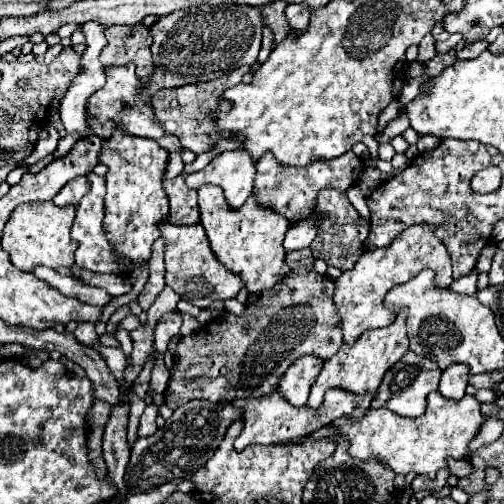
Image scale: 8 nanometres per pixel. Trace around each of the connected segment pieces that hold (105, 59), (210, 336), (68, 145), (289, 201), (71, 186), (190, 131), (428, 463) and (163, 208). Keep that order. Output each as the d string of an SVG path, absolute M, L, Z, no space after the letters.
M134 24L134 26L112 26L106 30L108 44L100 54L100 62L104 68L120 66L120 64L136 64L136 74L142 78L140 88L148 82L154 72L154 62L150 54L152 36L148 26Z
M310 248L296 250L286 254L286 264L290 272L286 278L276 284L276 288L262 292L256 304L248 304L242 316L224 312L218 320L208 322L198 332L184 336L176 346L176 358L172 364L172 374L168 380L168 394L164 394L164 402L170 410L176 410L190 400L210 400L210 402L230 402L234 398L260 398L276 390L276 382L286 372L290 364L294 364L300 356L318 356L322 360L332 358L342 346L340 318L336 314L336 306L332 302L334 282L326 276L314 272L314 258Z
M66 134L64 138L60 138L60 142L58 142L58 148L52 152L52 156L54 156L54 160L58 160L58 158L64 158L70 150L72 150L72 146L76 144L80 140L80 136L72 136L72 134Z
M350 150L338 158L332 158L328 162L314 162L306 168L284 168L280 166L272 154L262 156L256 164L256 178L254 178L254 196L258 198L258 204L262 208L272 208L274 212L280 212L290 222L300 222L308 218L314 200L320 190L324 188L336 188L346 190L348 186L356 184L358 176L362 174L362 160Z
M80 176L80 178L74 178L70 180L54 198L54 204L56 206L74 206L82 200L82 196L90 190L90 180L86 176Z
M232 70L216 80L210 82L202 82L202 84L188 84L188 86L178 86L178 88L162 88L156 92L156 96L152 98L152 108L154 114L158 118L158 122L162 124L162 128L174 136L178 136L178 140L182 142L184 148L192 150L194 154L202 154L208 152L212 142L218 142L222 136L214 130L214 120L212 116L208 116L208 112L212 110L222 110L228 108L228 104L220 102L220 96L226 88L232 88L234 84L238 84L238 80L242 78L244 70Z
M430 392L426 412L420 418L402 418L384 408L368 408L360 420L340 418L332 422L332 426L338 430L338 436L344 436L350 442L348 454L354 458L380 460L402 476L414 472L434 478L440 468L446 468L446 458L466 458L468 444L478 434L482 422L484 416L476 398L464 396L462 400L448 400L440 392Z
M116 126L114 134L108 140L102 140L102 150L98 160L108 166L106 174L106 198L104 198L104 230L112 248L116 248L116 256L124 256L132 268L146 264L152 254L154 240L160 238L158 224L168 216L168 196L162 188L166 164L168 164L168 150L160 148L158 142L150 138L140 138L128 134L122 126Z

